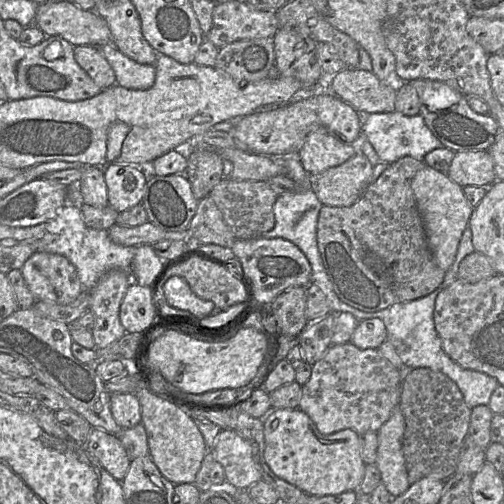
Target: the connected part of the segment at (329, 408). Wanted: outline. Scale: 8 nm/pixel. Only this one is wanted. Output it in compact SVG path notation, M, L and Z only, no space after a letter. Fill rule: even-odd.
M351 342L331 345L323 357L312 366L311 376L302 386L299 409L309 416L323 435L344 429L352 429L360 436L370 431L378 432L390 418L394 408L399 406L402 381L399 369L383 357L378 349L360 349Z

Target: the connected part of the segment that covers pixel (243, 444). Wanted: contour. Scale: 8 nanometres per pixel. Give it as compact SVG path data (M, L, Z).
M232 429L221 430L210 450L222 465L231 491L247 491L262 480L250 443Z

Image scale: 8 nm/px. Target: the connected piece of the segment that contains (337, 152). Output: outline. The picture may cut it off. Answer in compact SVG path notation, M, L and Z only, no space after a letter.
M326 128L314 129L299 151L304 170L315 177L329 168L339 166L359 152L357 144L342 142Z

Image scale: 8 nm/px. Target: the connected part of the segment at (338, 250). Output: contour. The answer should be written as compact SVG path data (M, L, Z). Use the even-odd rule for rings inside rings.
M404 156L389 164L351 206L321 207L316 230L318 250L333 291L347 305L364 312L378 312L394 304L422 298L442 284L446 272L438 266L429 249L412 191L412 180L424 165L424 159Z

